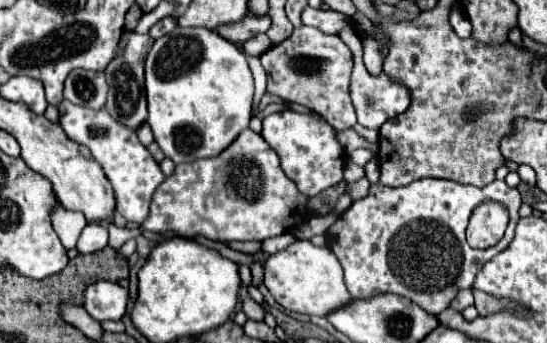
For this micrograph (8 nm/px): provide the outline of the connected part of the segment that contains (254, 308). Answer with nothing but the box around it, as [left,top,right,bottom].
[238,284,264,322]

